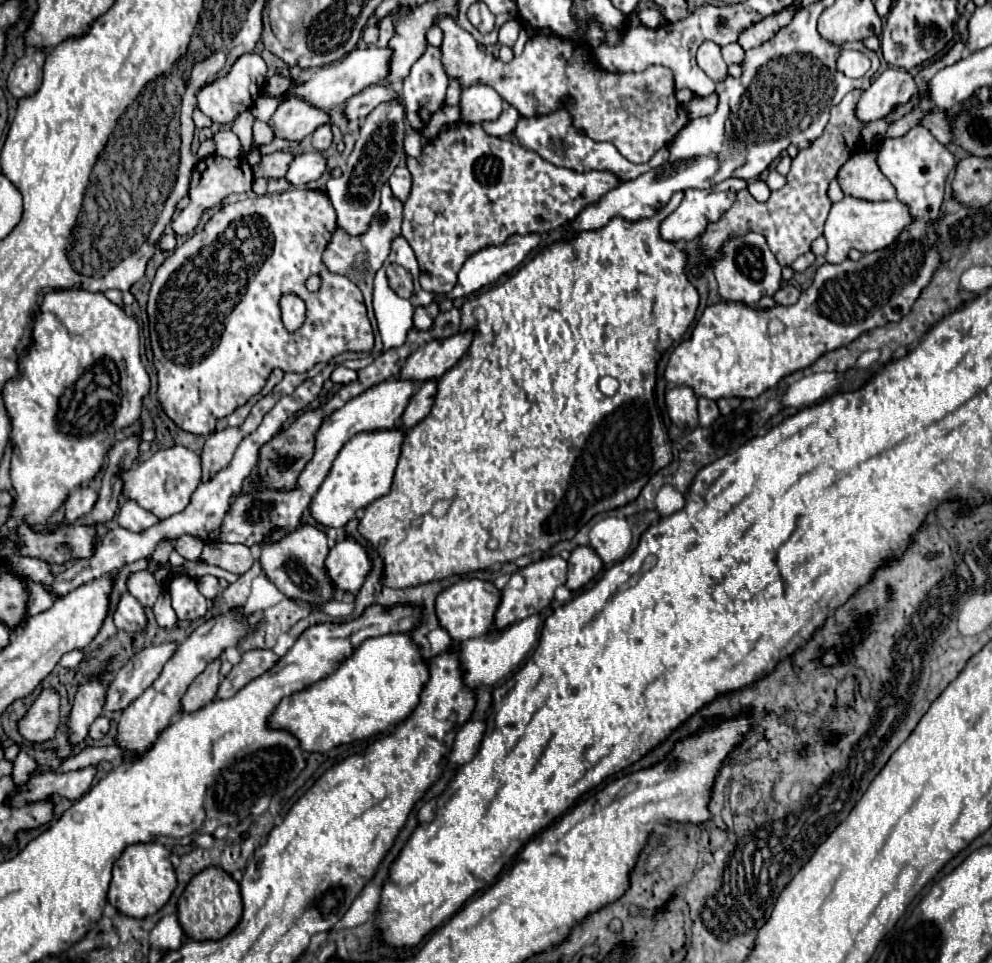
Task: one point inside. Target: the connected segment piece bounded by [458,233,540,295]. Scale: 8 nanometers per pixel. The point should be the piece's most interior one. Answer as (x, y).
(484, 268)

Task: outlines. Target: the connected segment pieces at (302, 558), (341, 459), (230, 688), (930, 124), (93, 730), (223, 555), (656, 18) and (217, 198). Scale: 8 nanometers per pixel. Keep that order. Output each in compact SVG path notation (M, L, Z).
M300 525L296 531L286 535L278 543L262 543L260 563L266 577L288 597L294 601L304 601L312 607L334 601L334 583L326 573L326 553L330 553L330 545L326 533L312 525Z
M400 429L358 433L356 437L352 437L334 459L330 473L326 475L324 483L312 499L312 517L324 527L344 527L348 521L356 519L356 511L364 509L374 499L386 495L392 485L402 439L404 433Z
M254 649L254 651L244 653L242 661L238 665L234 665L230 675L224 677L224 681L220 683L218 699L234 697L234 693L238 693L254 677L260 677L262 673L270 671L278 661L280 661L280 657L270 649Z
M936 111L928 113L928 117L922 121L922 125L926 125L940 143L950 147L952 137L950 137L950 129L948 129L948 119L944 117L944 113L936 113Z
M100 715L92 725L90 725L90 737L92 739L102 739L108 733L108 725L110 725L110 717Z
M206 543L202 551L202 561L208 565L218 565L230 573L246 573L252 567L252 551L244 545L230 543Z
M646 9L646 11L638 13L638 17L640 17L644 27L658 27L664 23L664 17L656 9Z
M210 155L206 159L202 159L192 173L192 181L190 181L190 203L184 211L180 211L180 215L172 221L174 233L176 235L192 235L196 225L200 223L200 217L214 205L218 205L222 199L226 199L232 193L246 193L252 189L252 181L254 181L254 173L252 167L248 165L248 161L244 157L236 157L236 159L226 159L226 157L218 157L218 155Z

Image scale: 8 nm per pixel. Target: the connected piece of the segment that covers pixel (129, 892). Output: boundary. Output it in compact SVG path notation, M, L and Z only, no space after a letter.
M136 843L128 845L120 855L120 859L114 863L108 901L120 913L142 919L154 915L170 899L174 889L176 889L176 871L170 863L170 851L160 843Z

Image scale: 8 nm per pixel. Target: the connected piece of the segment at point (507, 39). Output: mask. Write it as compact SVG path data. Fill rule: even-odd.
M512 19L512 21L508 21L506 25L500 27L498 41L500 41L502 45L510 45L510 47L512 47L512 45L516 43L516 39L518 39L520 29L522 29L522 21L520 21L520 19Z

